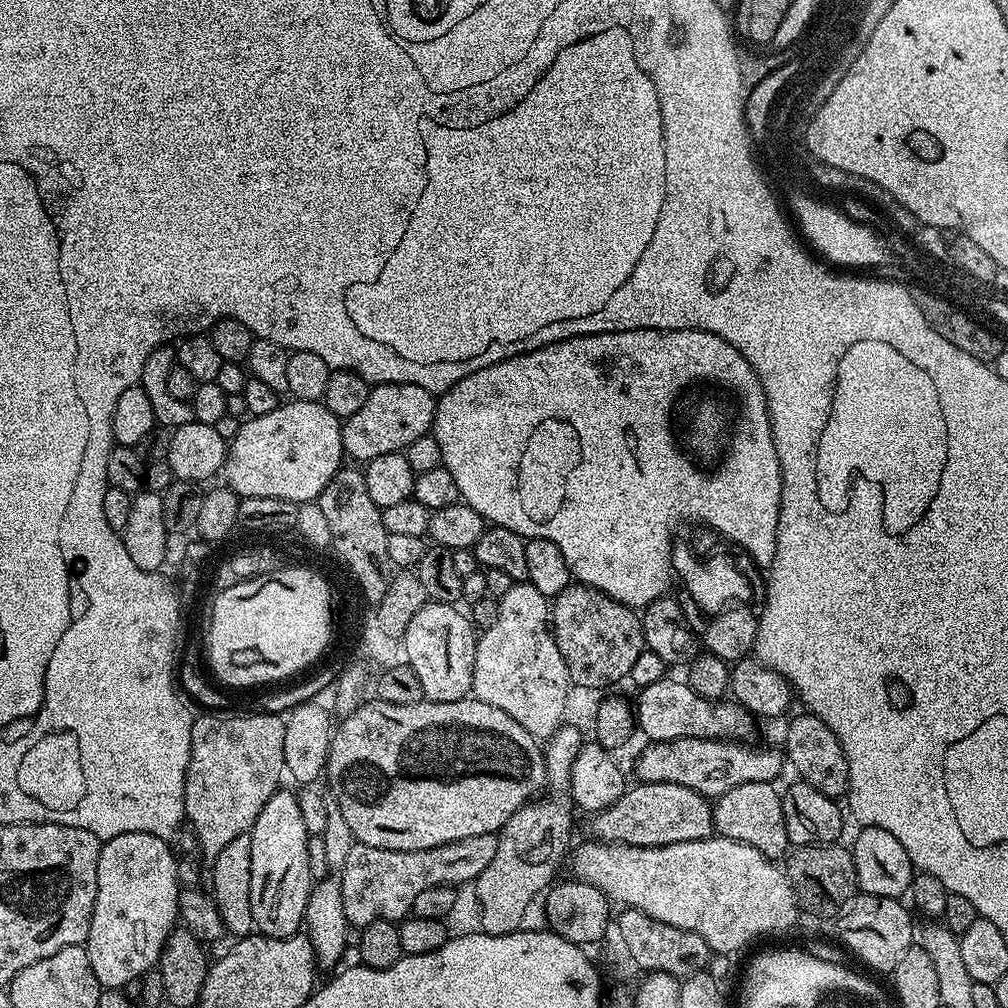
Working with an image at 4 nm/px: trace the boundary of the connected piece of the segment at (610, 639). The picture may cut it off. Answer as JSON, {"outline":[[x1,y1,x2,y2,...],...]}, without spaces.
{"outline":[[579,582,553,599,550,626,566,662,568,679,575,687,604,688,627,679,635,659,645,651,639,613]]}

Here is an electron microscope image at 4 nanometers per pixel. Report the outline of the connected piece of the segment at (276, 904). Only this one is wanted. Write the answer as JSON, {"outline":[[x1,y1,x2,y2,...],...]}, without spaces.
{"outline":[[276,791,262,806,250,833,250,910,255,931,261,936,286,938,301,931,306,902,314,883,307,857,309,833,302,822,296,792]]}

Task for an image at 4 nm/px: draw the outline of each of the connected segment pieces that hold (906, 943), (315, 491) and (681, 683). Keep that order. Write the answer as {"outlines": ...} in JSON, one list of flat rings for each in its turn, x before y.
{"outlines":[[[857,895,856,899,839,913,835,921,836,928,840,931,839,943,851,955,853,952,866,967,873,968,876,972,890,974,898,966,898,962,902,962,902,954,906,954,906,950,913,947,914,916,902,905,900,900,894,898]],[[289,399,287,402,281,402,274,410,270,410,270,414,262,414,261,416,254,416,245,419,240,425,241,428,237,430,236,437,231,437,228,445,228,459,224,462,222,469,223,475,228,475,226,480,227,487,231,488,237,496,243,498,245,496,257,496,258,498,282,498,288,500,291,504,297,506,305,504,308,501,319,501,322,490,326,490,326,486,330,482,330,478,334,478,334,474,342,466,342,461,345,459,344,447,342,446,342,434,340,429,342,427,342,420,335,416,327,409,319,399]],[[665,678,654,682,654,686,646,686,639,689,637,700,634,700,635,723,639,731,644,731,649,741,659,742,661,740,677,740,678,738,710,738,711,740,735,740,737,742,748,742,753,738,752,731,755,730,757,721,753,713,749,712,743,704,723,700,707,700,698,694,683,679,671,680]]]}

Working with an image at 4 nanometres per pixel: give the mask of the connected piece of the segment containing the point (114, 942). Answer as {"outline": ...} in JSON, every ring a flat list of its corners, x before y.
{"outline":[[141,832,118,834,118,838,110,838,101,843,100,853,98,854,98,890,96,891,96,901,94,902,92,921,90,922,90,930,88,931,88,939,86,941,90,966,94,970,94,978,98,978,101,989,127,989,127,984,131,980,139,981,145,973,153,971,159,965,160,955,164,952,164,945,167,944,168,937,171,936,173,928,177,927,178,917,180,916,182,881,180,881,179,874,176,873,176,856,172,853,172,846,169,841,158,838,154,834,142,834]]}

